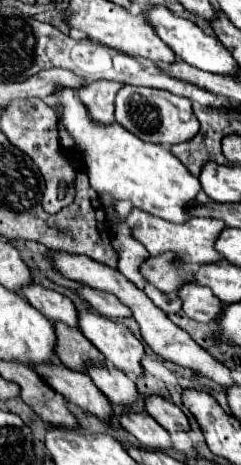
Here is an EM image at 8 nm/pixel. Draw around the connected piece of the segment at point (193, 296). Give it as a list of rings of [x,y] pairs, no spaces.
[[[186,283],[186,285],[182,285],[182,289],[178,293],[186,305],[182,309],[188,317],[192,317],[194,321],[200,321],[200,323],[218,321],[222,309],[224,309],[224,303],[218,301],[218,297],[210,289],[202,287],[198,283]]]

